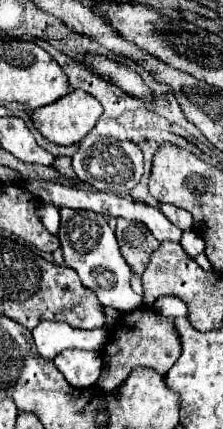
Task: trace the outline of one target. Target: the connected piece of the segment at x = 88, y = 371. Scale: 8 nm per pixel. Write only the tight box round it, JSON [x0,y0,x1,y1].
[54,350,102,388]

